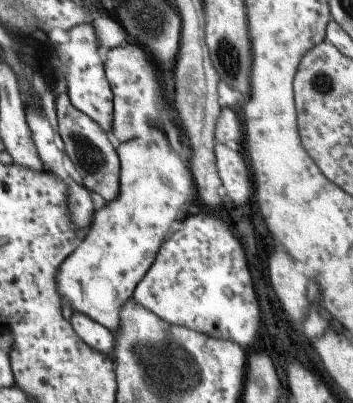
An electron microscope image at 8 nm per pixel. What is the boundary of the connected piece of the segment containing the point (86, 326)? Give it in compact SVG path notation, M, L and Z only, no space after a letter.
M75 312L70 319L76 332L93 348L105 352L115 361L114 333L102 323L90 318L87 314Z

